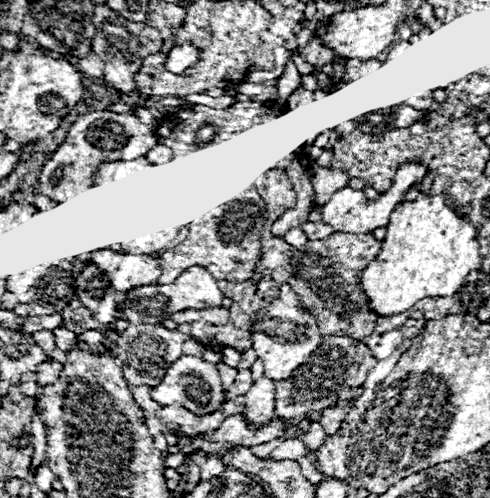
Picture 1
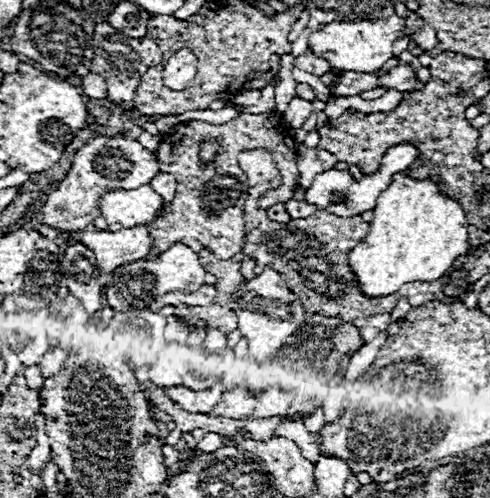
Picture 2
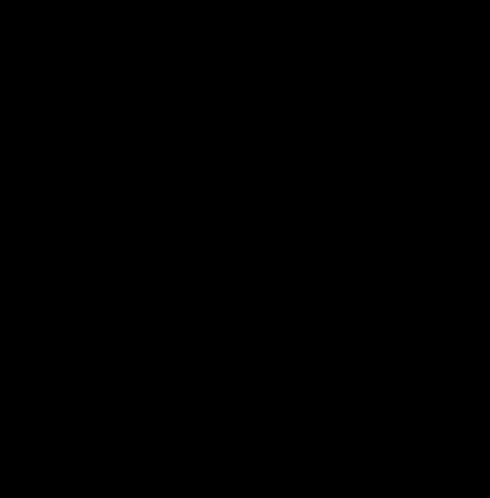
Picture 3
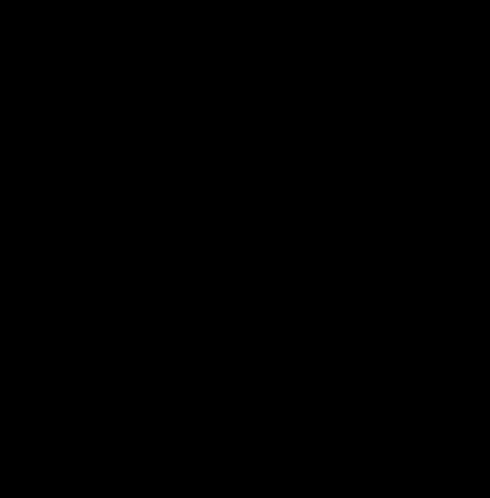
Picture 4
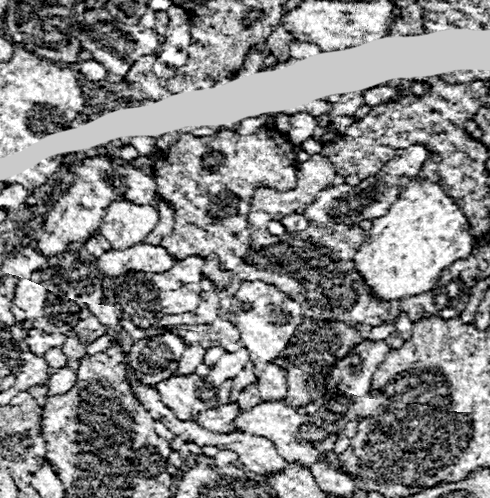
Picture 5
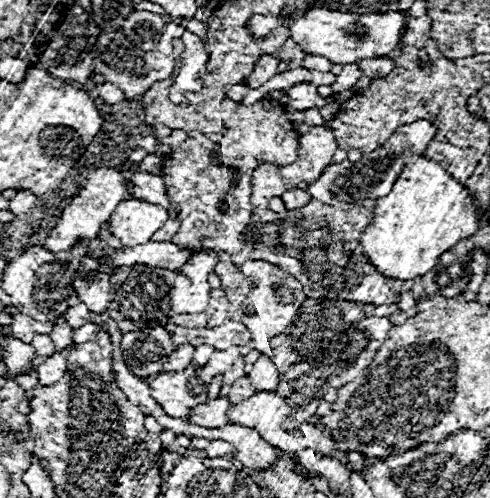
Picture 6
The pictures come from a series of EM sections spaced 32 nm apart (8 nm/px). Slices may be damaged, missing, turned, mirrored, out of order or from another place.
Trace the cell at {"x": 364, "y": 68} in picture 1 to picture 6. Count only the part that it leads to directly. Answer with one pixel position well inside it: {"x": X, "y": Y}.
{"x": 352, "y": 74}

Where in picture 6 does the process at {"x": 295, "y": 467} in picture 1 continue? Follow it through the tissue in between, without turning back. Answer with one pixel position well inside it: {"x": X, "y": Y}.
{"x": 297, "y": 494}

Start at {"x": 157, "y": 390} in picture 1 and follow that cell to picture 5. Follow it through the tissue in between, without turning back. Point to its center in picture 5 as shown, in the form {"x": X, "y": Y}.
{"x": 187, "y": 396}

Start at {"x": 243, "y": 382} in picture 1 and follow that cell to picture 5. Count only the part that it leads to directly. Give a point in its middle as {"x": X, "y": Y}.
{"x": 246, "y": 377}

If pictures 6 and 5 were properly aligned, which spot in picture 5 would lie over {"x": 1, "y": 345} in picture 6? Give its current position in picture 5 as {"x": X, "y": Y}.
{"x": 12, "y": 358}

